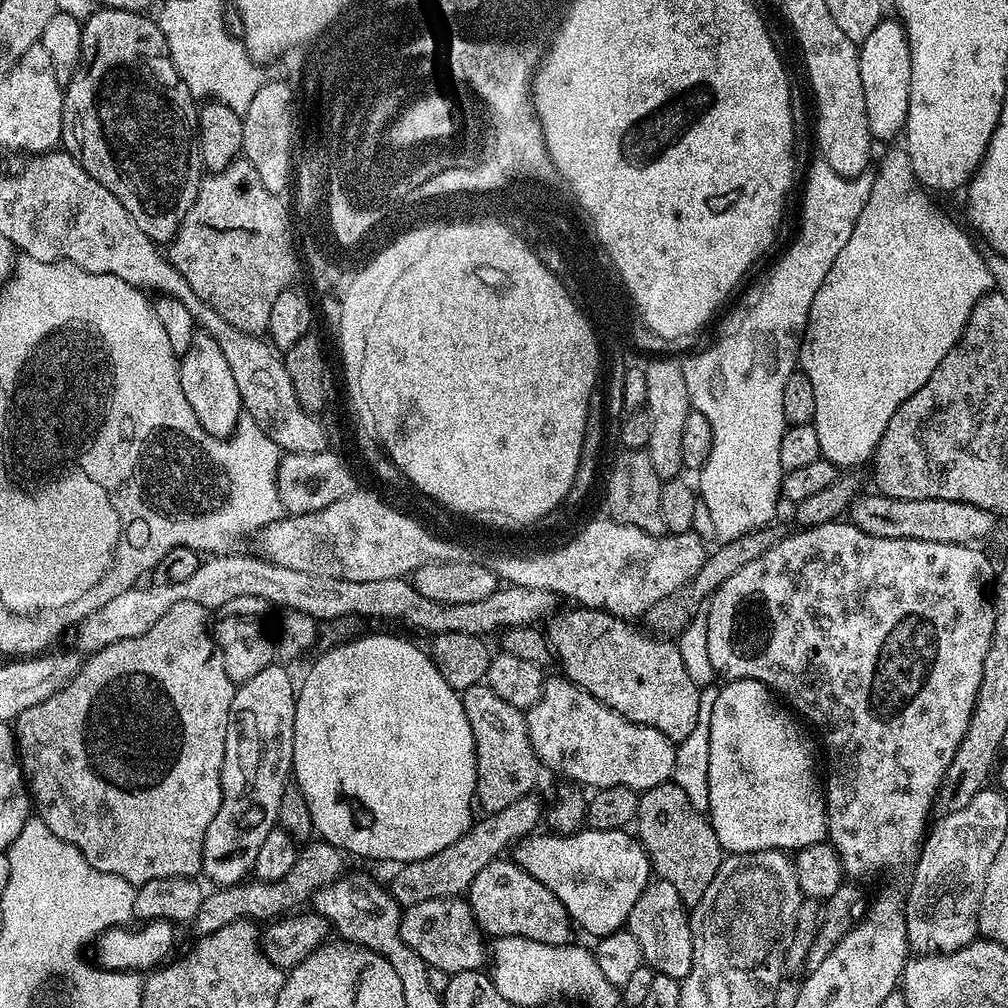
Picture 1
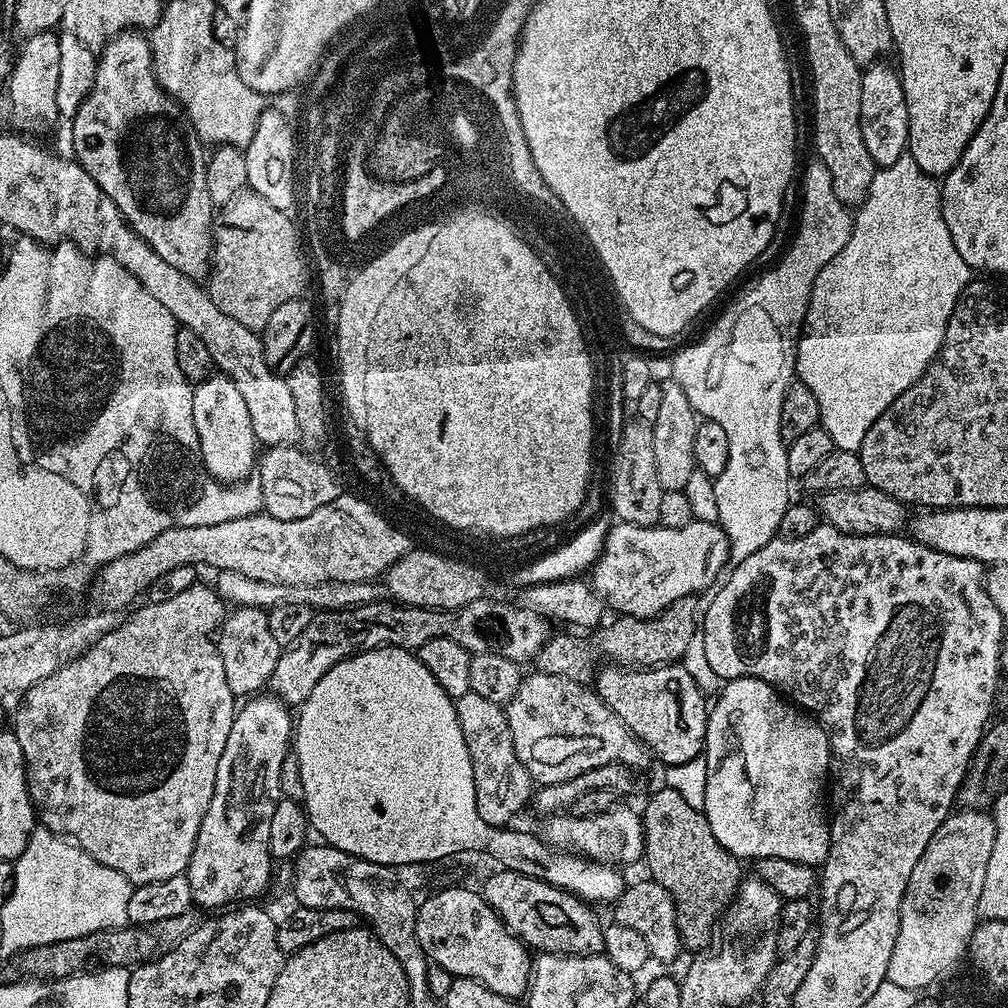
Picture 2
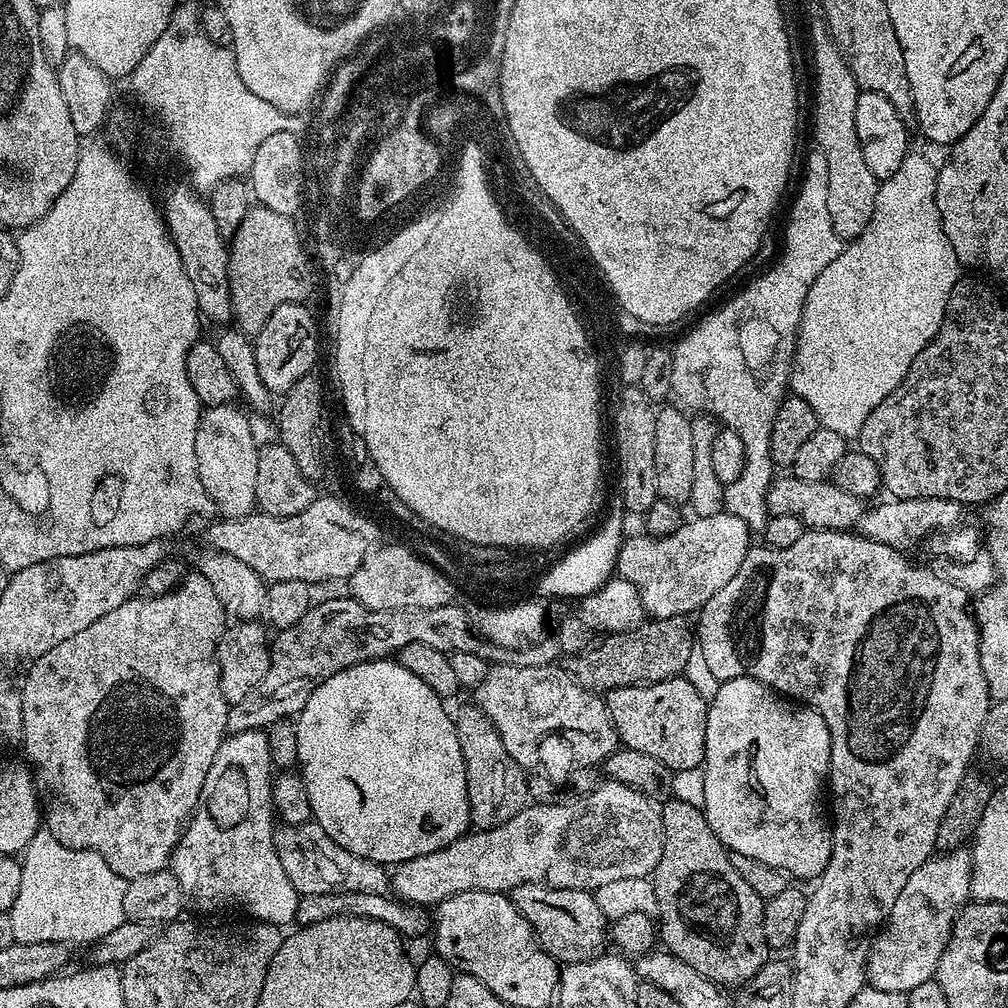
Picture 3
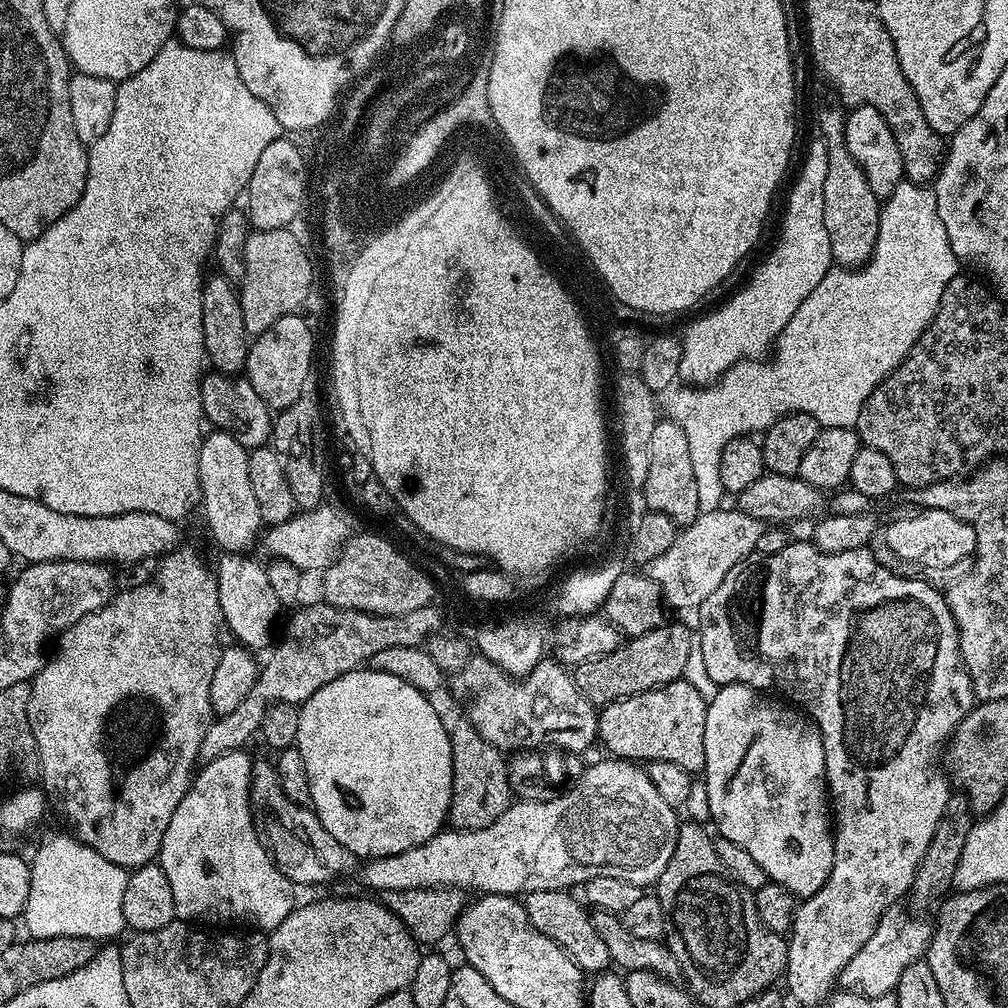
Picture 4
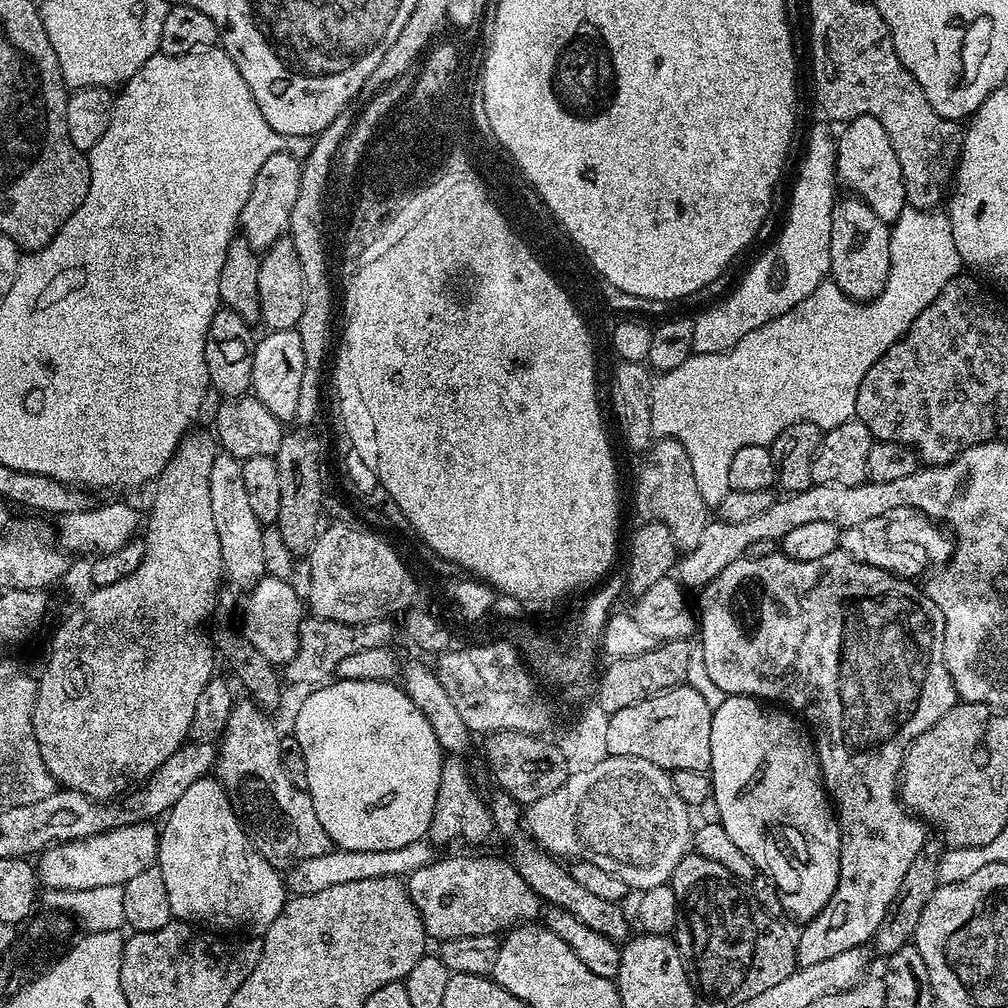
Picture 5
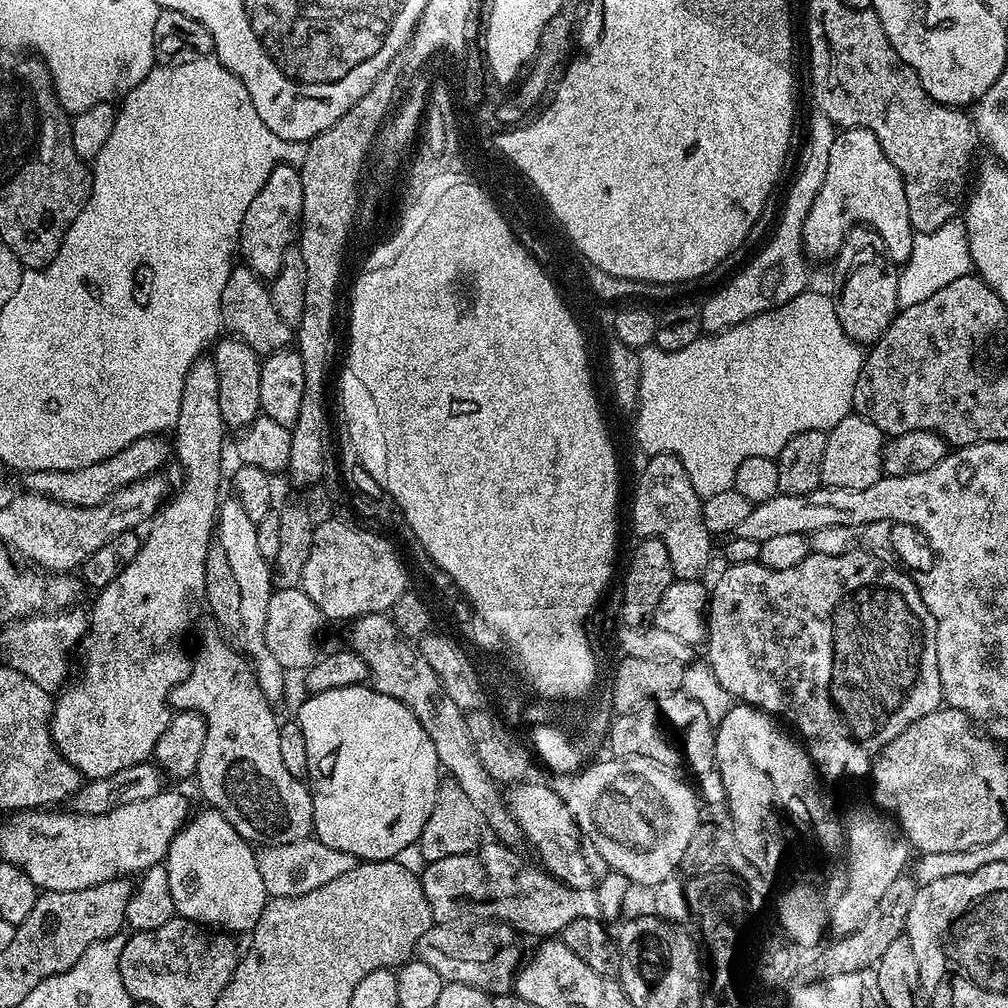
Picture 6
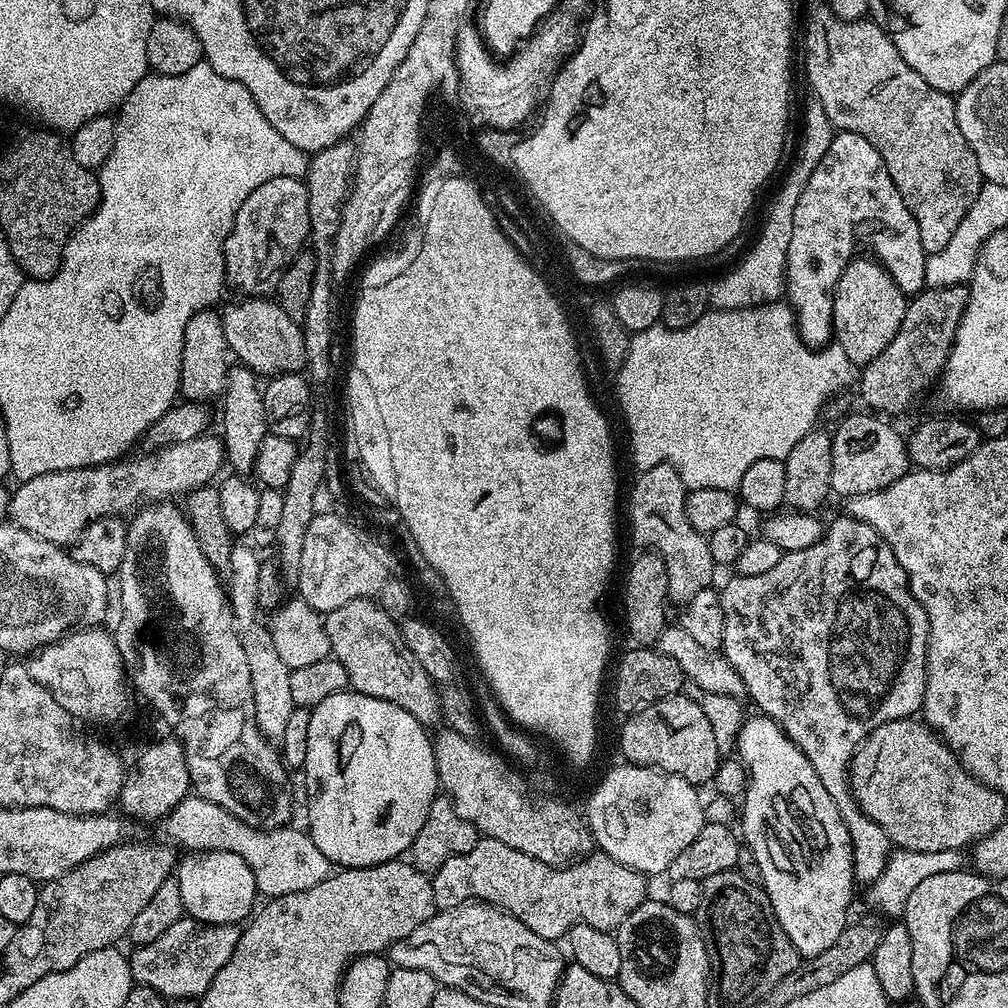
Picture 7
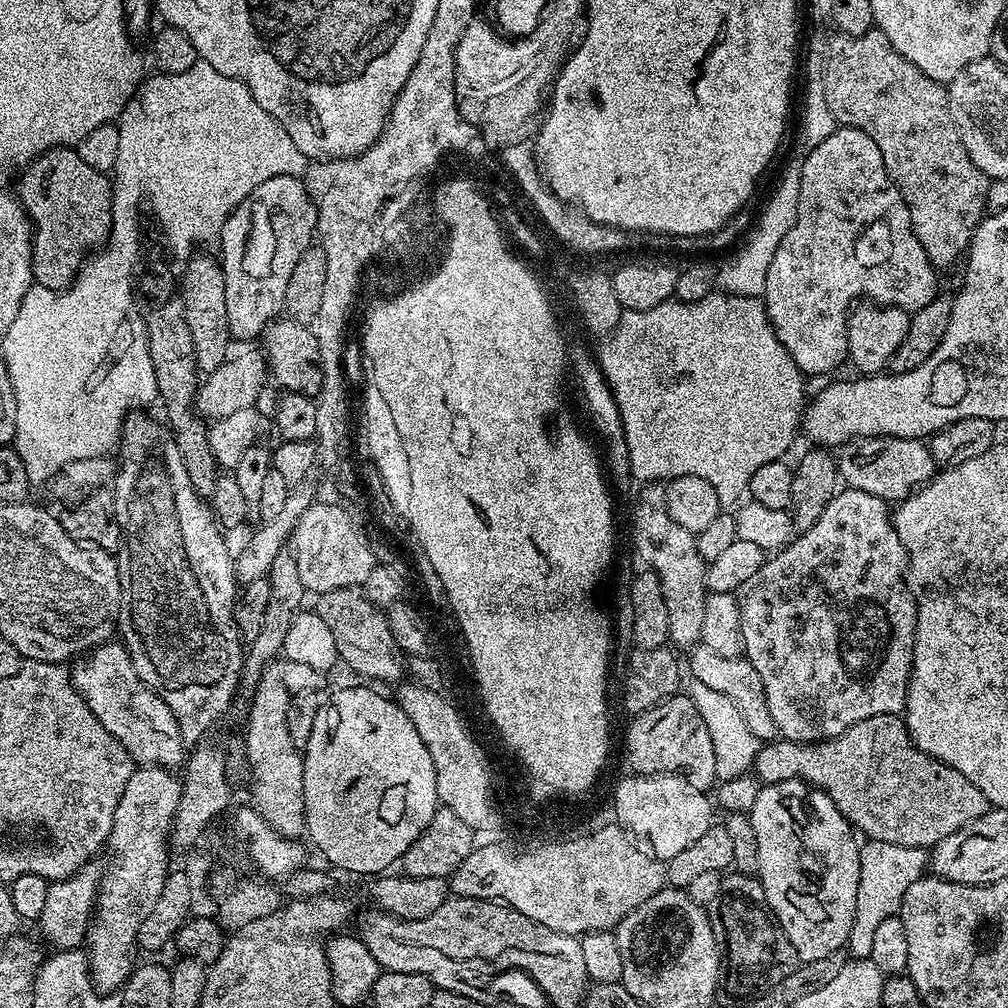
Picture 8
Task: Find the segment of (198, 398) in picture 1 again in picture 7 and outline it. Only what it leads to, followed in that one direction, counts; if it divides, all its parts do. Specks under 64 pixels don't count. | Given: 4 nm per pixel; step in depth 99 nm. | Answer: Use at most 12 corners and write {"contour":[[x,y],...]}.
{"contour":[[233,543],[226,574],[254,686],[258,730],[279,741],[290,670],[260,621],[261,553]]}

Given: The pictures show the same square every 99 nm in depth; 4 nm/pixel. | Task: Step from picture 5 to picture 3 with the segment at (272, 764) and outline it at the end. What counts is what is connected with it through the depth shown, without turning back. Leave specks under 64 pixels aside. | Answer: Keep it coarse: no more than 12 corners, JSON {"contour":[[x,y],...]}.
{"contour":[[322,826],[272,833],[301,896],[387,893],[385,865],[342,850]]}

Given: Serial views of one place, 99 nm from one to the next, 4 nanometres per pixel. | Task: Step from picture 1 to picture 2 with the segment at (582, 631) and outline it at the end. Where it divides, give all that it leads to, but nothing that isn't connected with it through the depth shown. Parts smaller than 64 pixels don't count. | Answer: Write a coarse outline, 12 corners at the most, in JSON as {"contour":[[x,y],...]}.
{"contour":[[683,663],[604,666],[594,691],[664,766],[702,755]]}

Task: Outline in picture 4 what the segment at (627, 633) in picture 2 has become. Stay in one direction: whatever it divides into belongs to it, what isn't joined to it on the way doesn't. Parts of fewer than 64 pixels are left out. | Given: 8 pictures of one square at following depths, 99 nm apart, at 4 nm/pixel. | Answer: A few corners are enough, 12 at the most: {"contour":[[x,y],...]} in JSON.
{"contour":[[659,624],[575,665],[591,704],[612,704],[683,677],[686,625]]}

